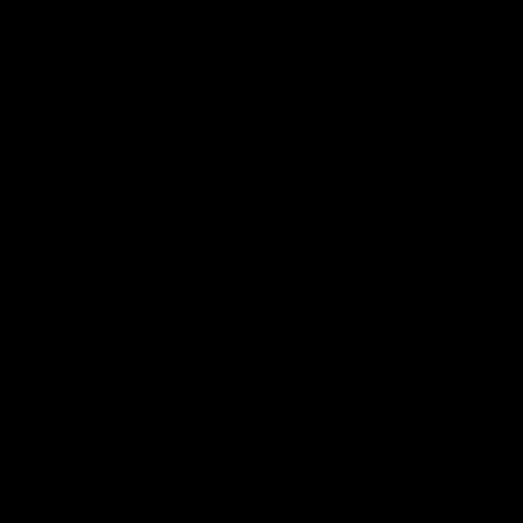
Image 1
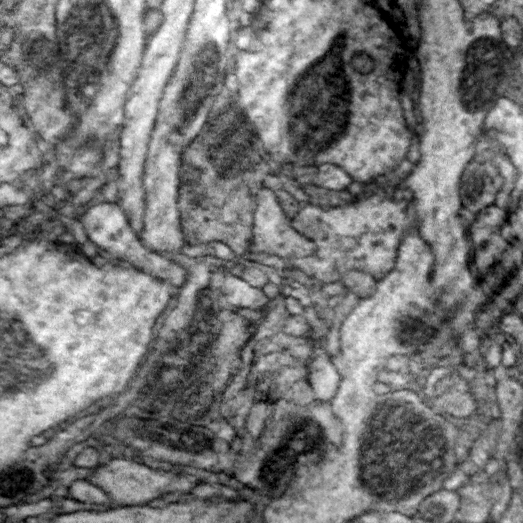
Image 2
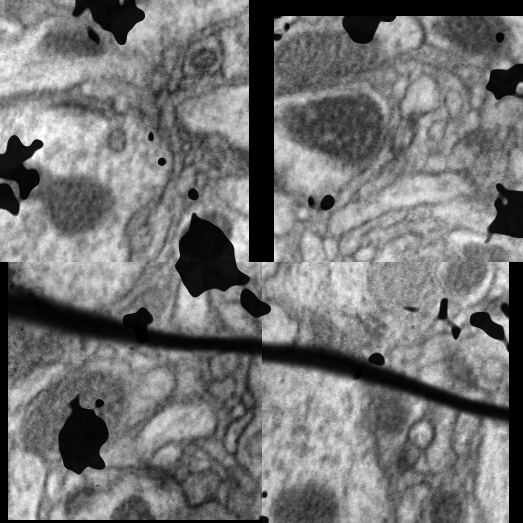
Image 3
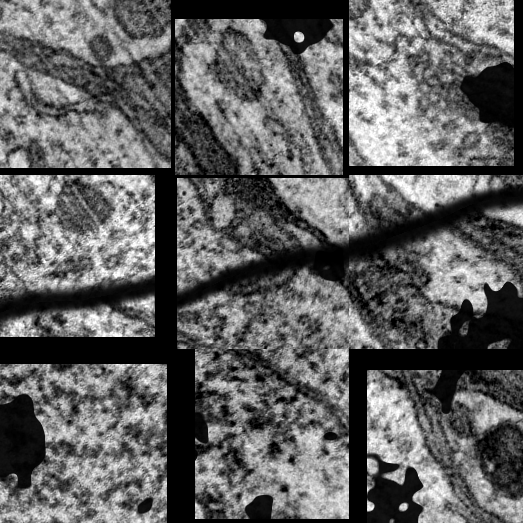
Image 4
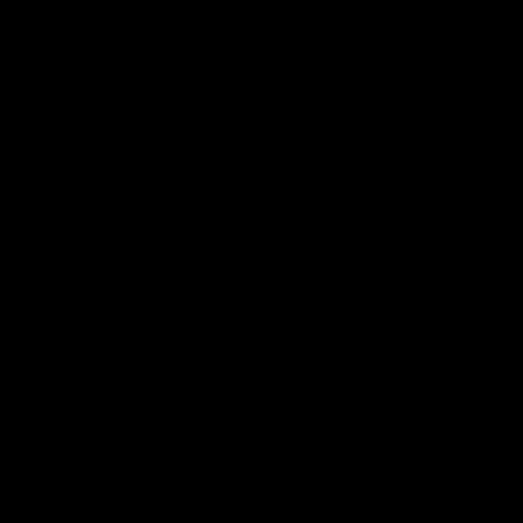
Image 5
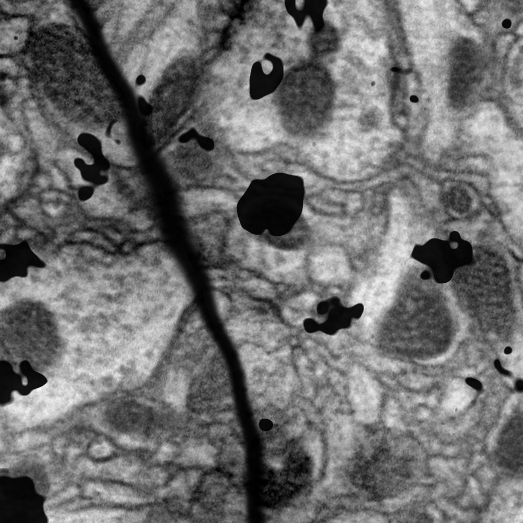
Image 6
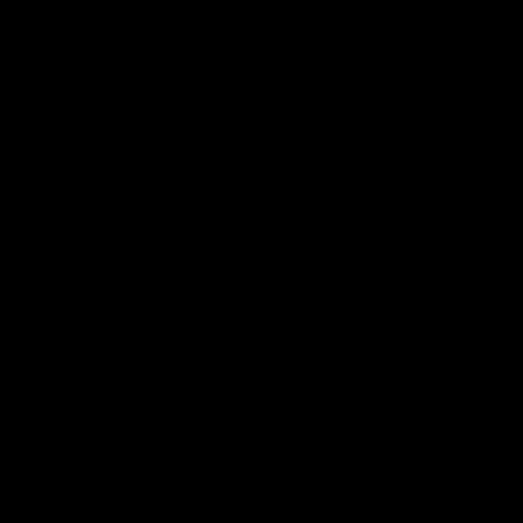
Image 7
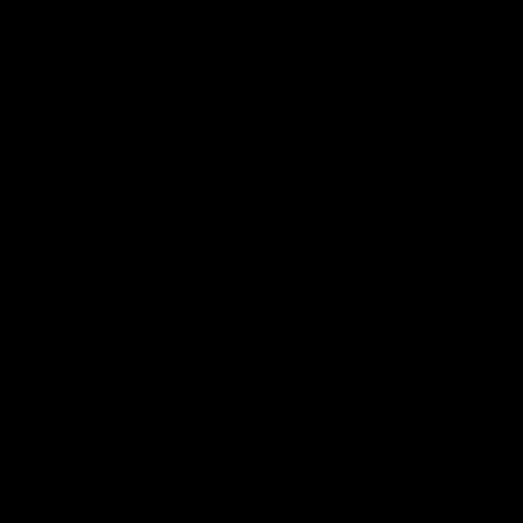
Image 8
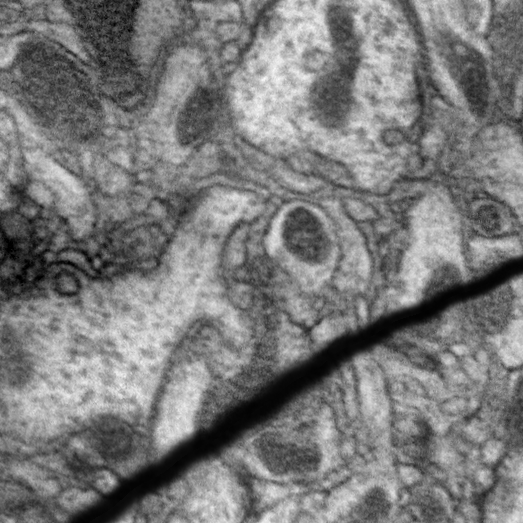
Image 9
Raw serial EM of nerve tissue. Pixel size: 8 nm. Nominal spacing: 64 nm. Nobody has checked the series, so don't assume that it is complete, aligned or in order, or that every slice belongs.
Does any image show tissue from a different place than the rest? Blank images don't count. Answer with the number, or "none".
4

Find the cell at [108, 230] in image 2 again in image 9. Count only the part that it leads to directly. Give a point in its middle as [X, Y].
[72, 203]

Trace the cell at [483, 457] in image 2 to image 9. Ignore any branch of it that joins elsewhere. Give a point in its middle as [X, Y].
[448, 455]

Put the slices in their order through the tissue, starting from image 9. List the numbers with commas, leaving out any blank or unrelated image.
9, 3, 6, 2

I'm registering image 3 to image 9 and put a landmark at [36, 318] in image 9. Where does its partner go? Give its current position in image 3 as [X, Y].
[270, 483]

